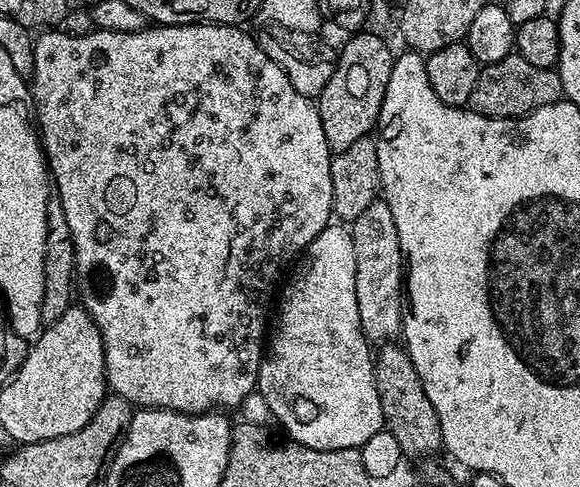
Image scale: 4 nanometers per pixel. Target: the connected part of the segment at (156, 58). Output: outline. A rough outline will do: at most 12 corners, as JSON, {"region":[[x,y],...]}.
{"region":[[241,25],[34,38],[106,381],[255,393],[331,225]]}

